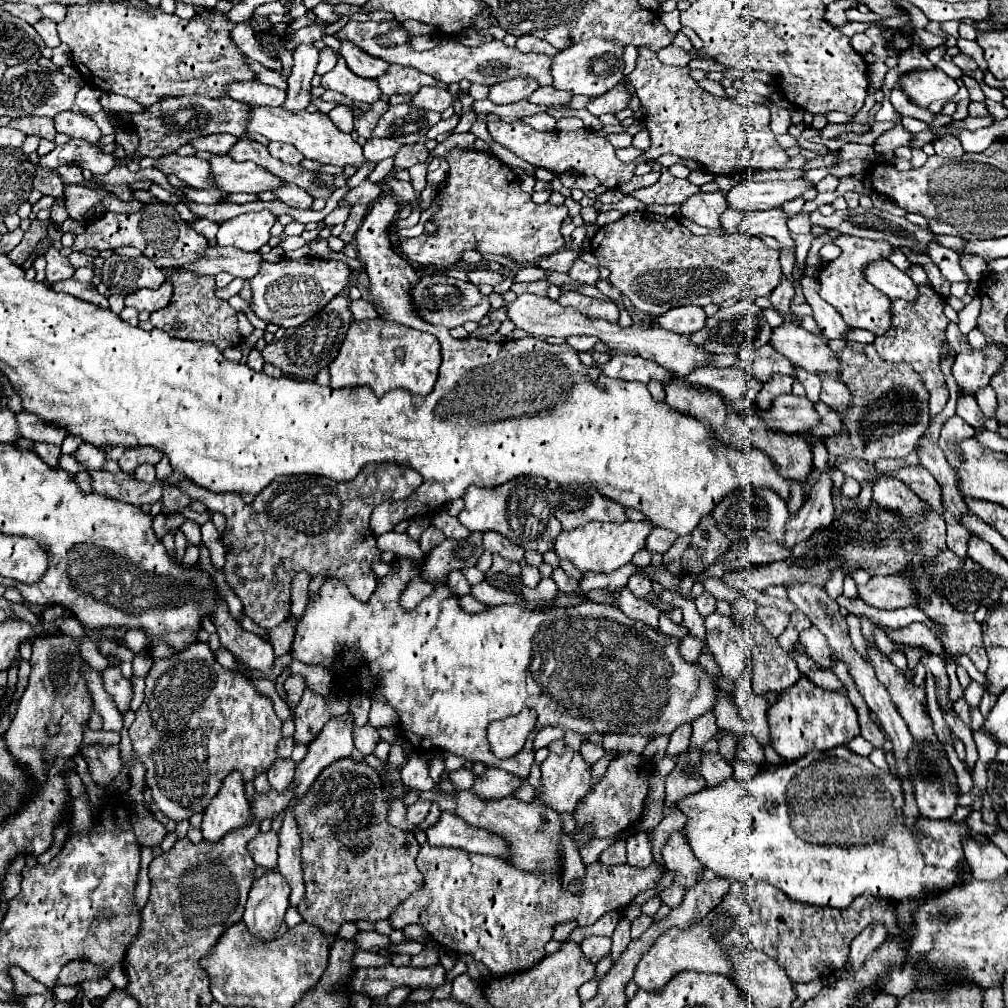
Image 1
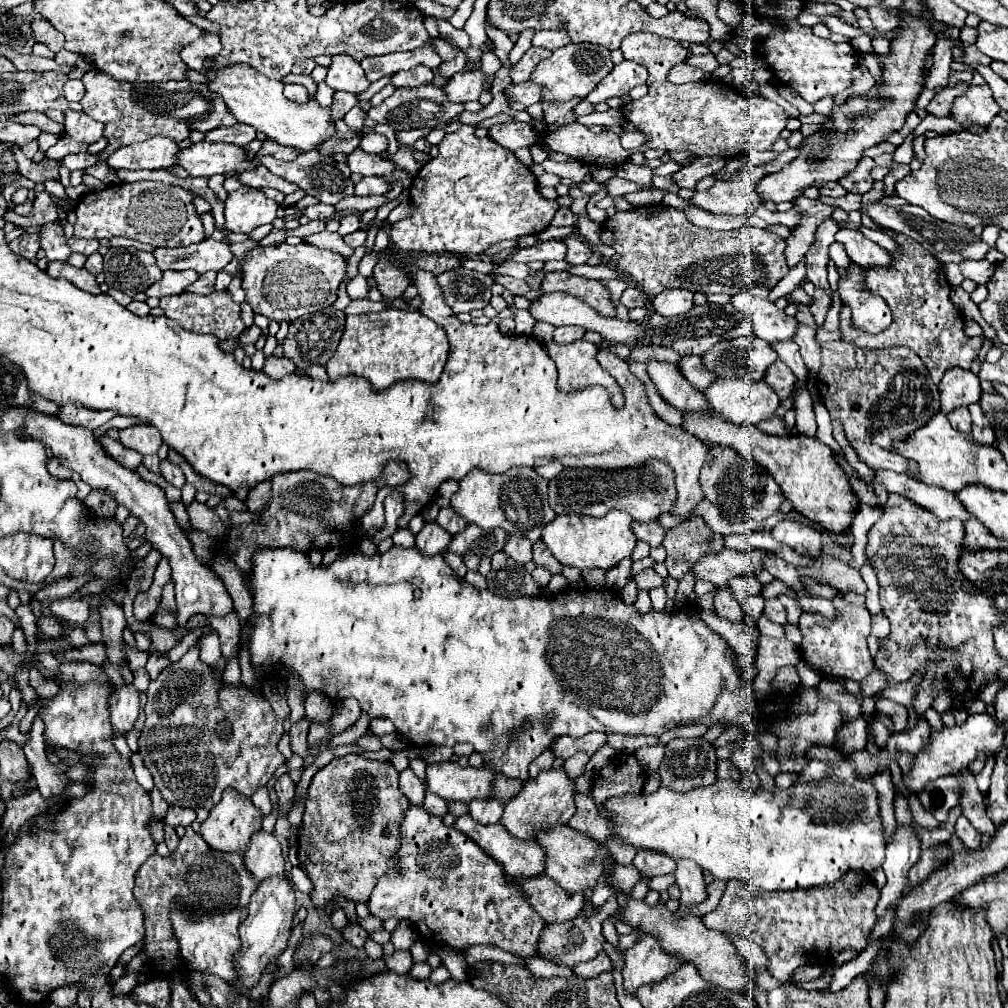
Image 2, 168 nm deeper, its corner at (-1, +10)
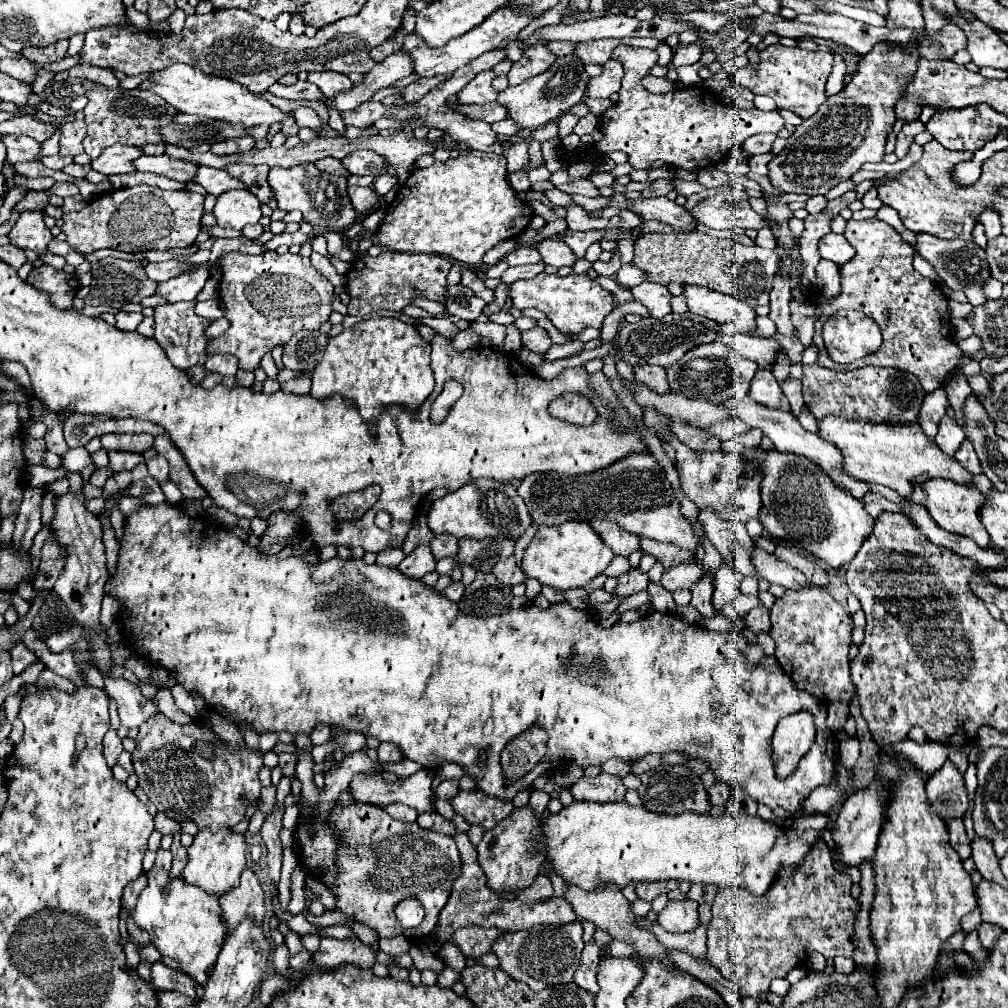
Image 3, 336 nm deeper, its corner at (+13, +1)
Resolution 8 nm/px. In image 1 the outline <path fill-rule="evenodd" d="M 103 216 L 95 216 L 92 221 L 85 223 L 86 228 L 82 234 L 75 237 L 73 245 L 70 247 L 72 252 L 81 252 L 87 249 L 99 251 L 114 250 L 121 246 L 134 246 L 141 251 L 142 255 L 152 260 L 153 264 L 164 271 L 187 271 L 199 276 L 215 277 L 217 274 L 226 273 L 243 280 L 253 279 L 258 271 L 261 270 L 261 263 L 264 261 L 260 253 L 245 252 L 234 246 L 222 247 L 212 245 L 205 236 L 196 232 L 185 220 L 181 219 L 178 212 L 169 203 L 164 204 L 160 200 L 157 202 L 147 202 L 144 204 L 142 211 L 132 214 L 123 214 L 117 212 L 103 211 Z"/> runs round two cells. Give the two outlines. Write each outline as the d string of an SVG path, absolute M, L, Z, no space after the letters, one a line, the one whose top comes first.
M147 202L142 211L132 214L103 211L103 216L95 216L92 221L85 223L86 228L82 234L75 237L72 252L81 252L87 249L99 251L114 250L121 246L134 246L142 255L152 260L153 264L164 271L175 271L199 259L211 243L205 236L196 232L185 220L181 219L178 212L169 203Z
M210 244L199 259L176 268L175 272L187 271L199 276L215 277L226 273L243 280L253 279L261 270L260 253L245 252L234 246L222 247Z

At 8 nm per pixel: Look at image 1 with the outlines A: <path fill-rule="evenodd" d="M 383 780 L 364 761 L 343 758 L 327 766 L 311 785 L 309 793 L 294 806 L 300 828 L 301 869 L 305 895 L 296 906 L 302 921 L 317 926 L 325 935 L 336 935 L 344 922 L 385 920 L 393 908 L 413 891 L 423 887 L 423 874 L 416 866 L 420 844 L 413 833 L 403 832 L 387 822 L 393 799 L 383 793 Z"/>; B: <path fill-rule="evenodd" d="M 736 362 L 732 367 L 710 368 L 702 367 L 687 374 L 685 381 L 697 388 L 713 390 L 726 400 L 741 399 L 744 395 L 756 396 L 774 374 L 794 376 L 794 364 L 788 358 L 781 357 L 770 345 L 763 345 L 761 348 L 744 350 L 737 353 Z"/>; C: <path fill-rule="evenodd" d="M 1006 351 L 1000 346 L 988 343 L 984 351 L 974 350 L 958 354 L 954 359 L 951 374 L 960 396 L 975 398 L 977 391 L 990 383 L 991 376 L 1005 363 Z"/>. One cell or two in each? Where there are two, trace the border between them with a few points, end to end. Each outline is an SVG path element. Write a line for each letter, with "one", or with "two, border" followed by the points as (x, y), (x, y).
A: one
B: two, border (731, 367), (740, 369), (762, 384)
C: one

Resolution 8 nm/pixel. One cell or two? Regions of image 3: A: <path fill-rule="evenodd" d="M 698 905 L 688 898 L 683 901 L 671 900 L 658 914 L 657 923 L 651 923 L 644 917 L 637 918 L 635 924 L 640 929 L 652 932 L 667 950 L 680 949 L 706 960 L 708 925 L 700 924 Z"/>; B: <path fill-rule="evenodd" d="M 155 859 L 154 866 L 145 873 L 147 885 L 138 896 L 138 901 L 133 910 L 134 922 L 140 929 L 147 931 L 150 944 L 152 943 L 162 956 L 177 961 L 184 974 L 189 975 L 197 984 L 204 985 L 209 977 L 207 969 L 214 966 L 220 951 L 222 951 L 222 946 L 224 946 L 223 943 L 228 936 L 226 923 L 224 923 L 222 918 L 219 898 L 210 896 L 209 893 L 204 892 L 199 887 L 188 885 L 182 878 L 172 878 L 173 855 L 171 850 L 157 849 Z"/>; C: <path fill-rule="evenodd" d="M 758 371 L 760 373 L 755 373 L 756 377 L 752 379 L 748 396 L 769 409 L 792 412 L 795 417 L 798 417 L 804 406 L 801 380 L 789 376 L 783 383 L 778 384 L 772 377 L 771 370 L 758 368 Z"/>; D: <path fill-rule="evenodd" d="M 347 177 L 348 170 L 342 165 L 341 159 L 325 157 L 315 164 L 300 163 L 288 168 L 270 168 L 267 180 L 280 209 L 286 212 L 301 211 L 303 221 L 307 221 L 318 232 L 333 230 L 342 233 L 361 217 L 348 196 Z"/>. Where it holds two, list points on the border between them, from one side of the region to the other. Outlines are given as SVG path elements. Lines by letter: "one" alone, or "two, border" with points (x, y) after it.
A: two, border (658, 922), (667, 931), (672, 933), (688, 932), (700, 924)
B: one
C: two, border (779, 384), (786, 398), (791, 411)
D: two, border (315, 163), (315, 166), (322, 172), (346, 177)

